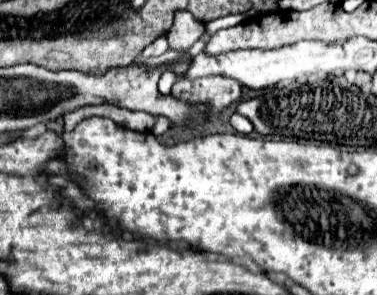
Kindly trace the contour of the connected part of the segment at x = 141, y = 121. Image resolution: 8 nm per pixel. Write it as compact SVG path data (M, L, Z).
M92 105L90 117L98 115L108 117L116 121L122 127L134 129L134 131L151 131L155 124L155 117L144 111L126 111L126 109L114 109L114 105Z

